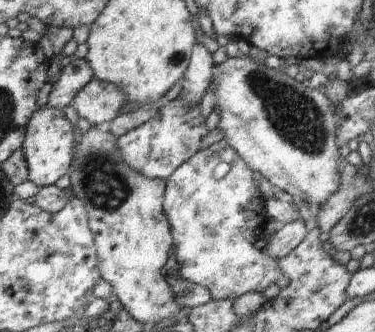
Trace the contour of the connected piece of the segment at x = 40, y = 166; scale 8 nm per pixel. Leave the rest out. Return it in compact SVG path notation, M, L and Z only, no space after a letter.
M48 103L36 110L28 122L22 151L29 167L29 181L45 188L60 181L68 174L74 161L74 148L79 139L78 131L66 119L62 110L49 106Z

